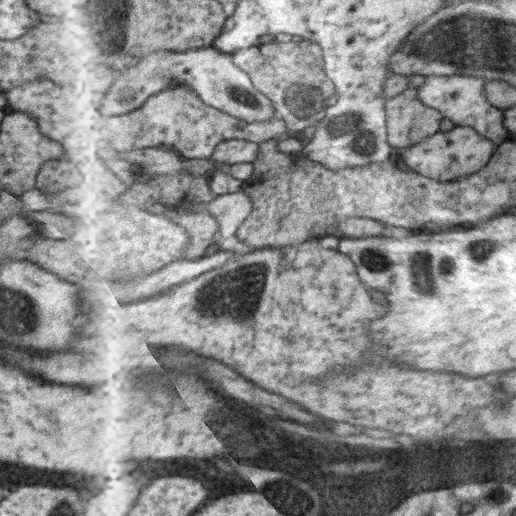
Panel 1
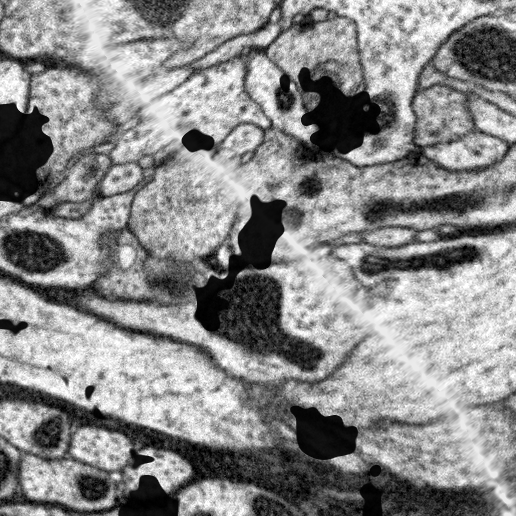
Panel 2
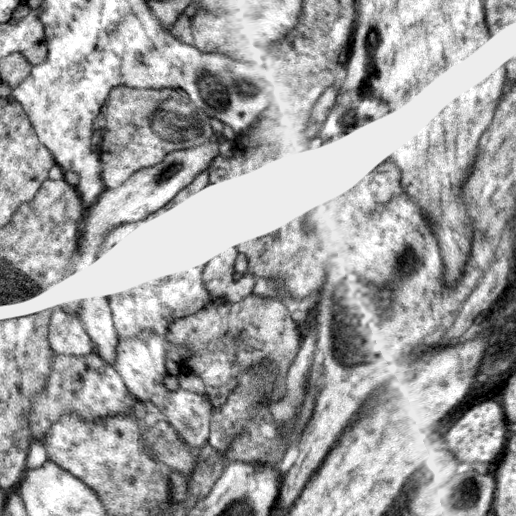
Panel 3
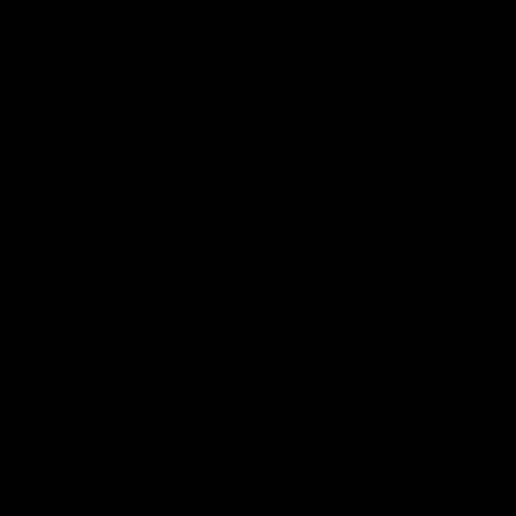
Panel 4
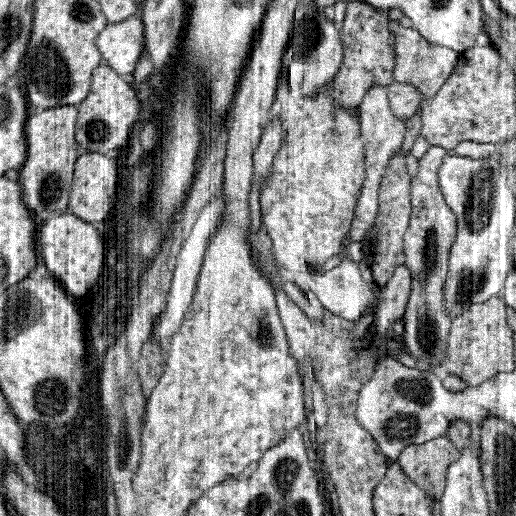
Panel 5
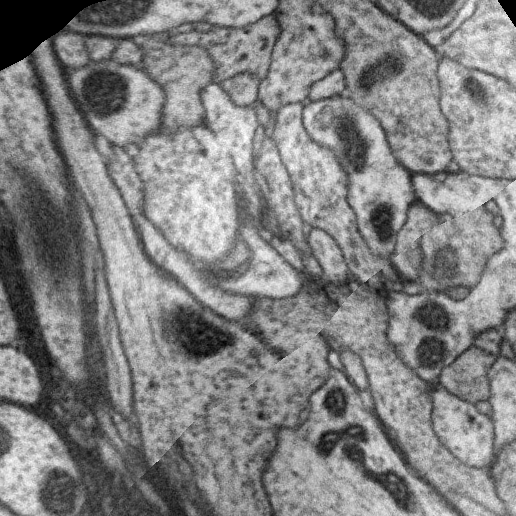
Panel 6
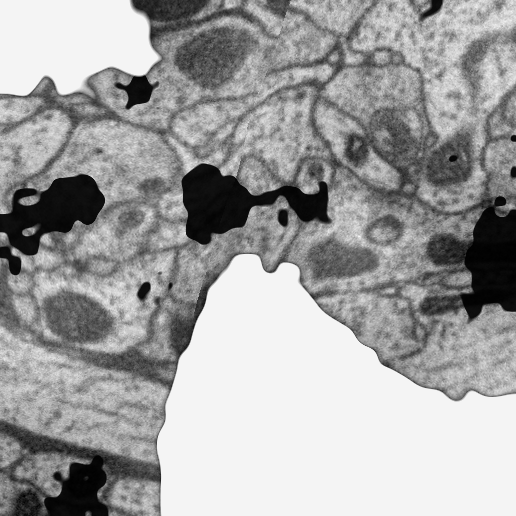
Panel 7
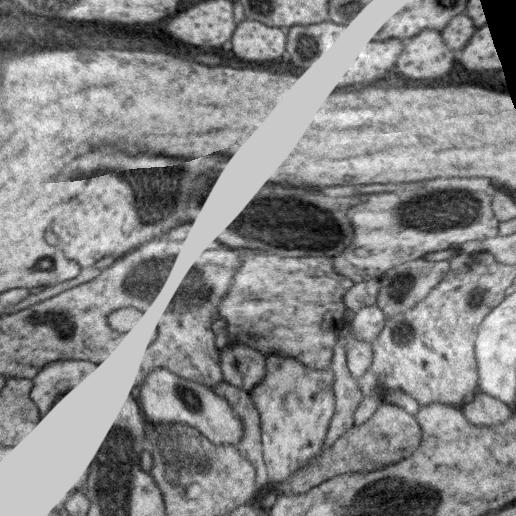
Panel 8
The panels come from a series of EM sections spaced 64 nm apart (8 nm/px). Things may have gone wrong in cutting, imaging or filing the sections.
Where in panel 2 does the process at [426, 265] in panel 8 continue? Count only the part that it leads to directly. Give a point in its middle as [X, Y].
[80, 185]

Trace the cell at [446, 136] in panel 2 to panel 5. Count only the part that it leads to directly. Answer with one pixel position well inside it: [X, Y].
[425, 463]

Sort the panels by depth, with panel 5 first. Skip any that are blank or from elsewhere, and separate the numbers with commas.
5, 6, 1, 3, 2, 7, 8

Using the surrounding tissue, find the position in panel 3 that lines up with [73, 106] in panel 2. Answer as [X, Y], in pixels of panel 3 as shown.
[89, 427]

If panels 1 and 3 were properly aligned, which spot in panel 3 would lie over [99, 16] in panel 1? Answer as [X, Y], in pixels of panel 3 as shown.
[2, 296]

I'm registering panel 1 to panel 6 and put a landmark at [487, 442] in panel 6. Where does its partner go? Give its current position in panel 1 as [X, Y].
[478, 138]

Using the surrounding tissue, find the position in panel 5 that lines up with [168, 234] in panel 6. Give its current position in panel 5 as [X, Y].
[277, 239]

